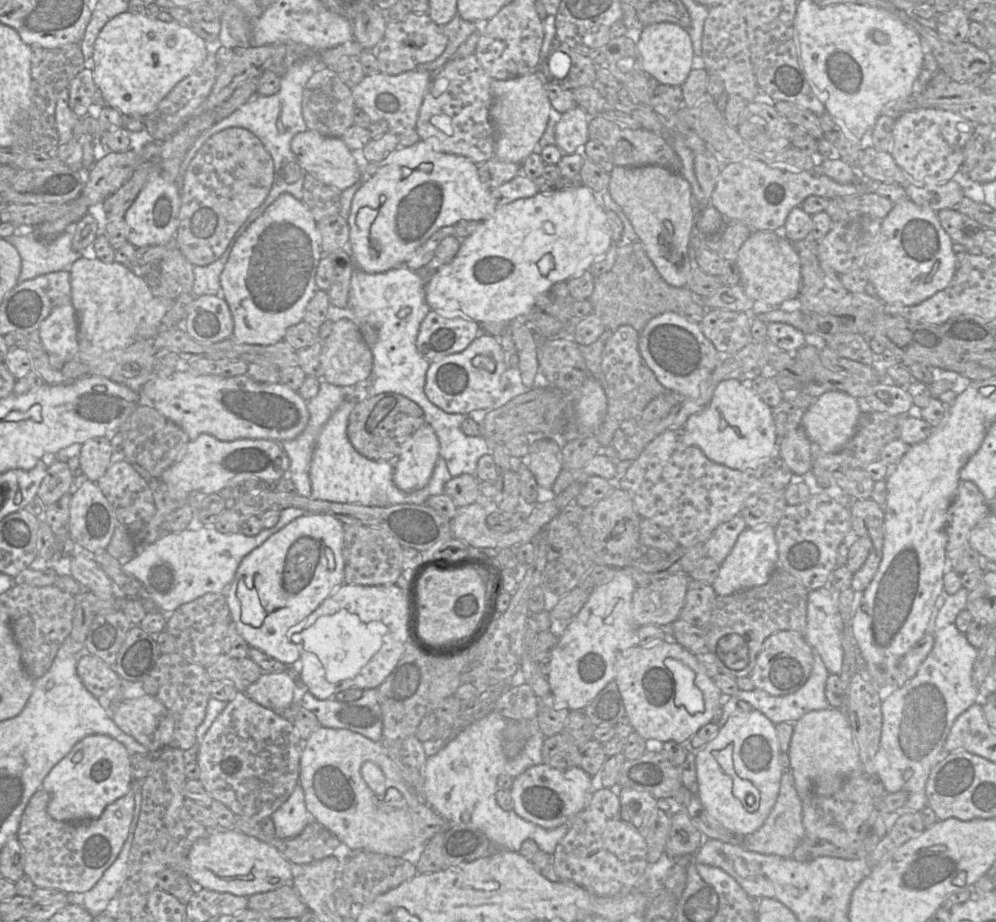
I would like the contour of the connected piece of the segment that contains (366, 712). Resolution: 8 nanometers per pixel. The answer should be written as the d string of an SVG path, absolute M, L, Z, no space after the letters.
M375 688L363 690L359 699L350 702L319 700L306 691L301 705L315 714L322 727L348 729L374 742L381 741L382 713Z

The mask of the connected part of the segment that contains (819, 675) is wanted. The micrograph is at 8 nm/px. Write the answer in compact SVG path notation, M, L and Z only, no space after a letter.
M814 651L814 662L811 674L806 683L796 692L784 696L772 696L762 690L754 689L752 691L738 691L735 696L724 697L723 699L723 715L718 723L718 728L724 727L729 717L734 714L737 709L738 701L744 701L750 704L754 709L765 715L774 725L780 723L794 724L802 716L812 711L819 711L831 708L825 696L826 681L829 673L823 663L823 660Z

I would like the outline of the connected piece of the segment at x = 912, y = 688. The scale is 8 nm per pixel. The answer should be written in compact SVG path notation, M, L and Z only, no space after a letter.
M959 589L953 595L946 595L945 603L940 609L933 632L934 646L926 659L920 665L916 675L905 685L891 693L884 693L882 698L882 731L879 749L875 756L875 773L884 784L887 793L898 791L908 792L906 803L888 815L886 820L887 832L892 828L896 819L907 813L920 812L927 806L926 783L933 766L951 752L944 751L944 744L957 717L971 705L978 703L979 689L972 681L972 669L978 656L978 650L967 640L966 634L956 627L957 615L966 609L969 591Z

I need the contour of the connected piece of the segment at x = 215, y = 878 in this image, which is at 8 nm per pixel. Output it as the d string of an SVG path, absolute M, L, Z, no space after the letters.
M233 828L198 839L188 853L187 877L200 887L236 896L250 897L291 884L291 863L272 845Z

